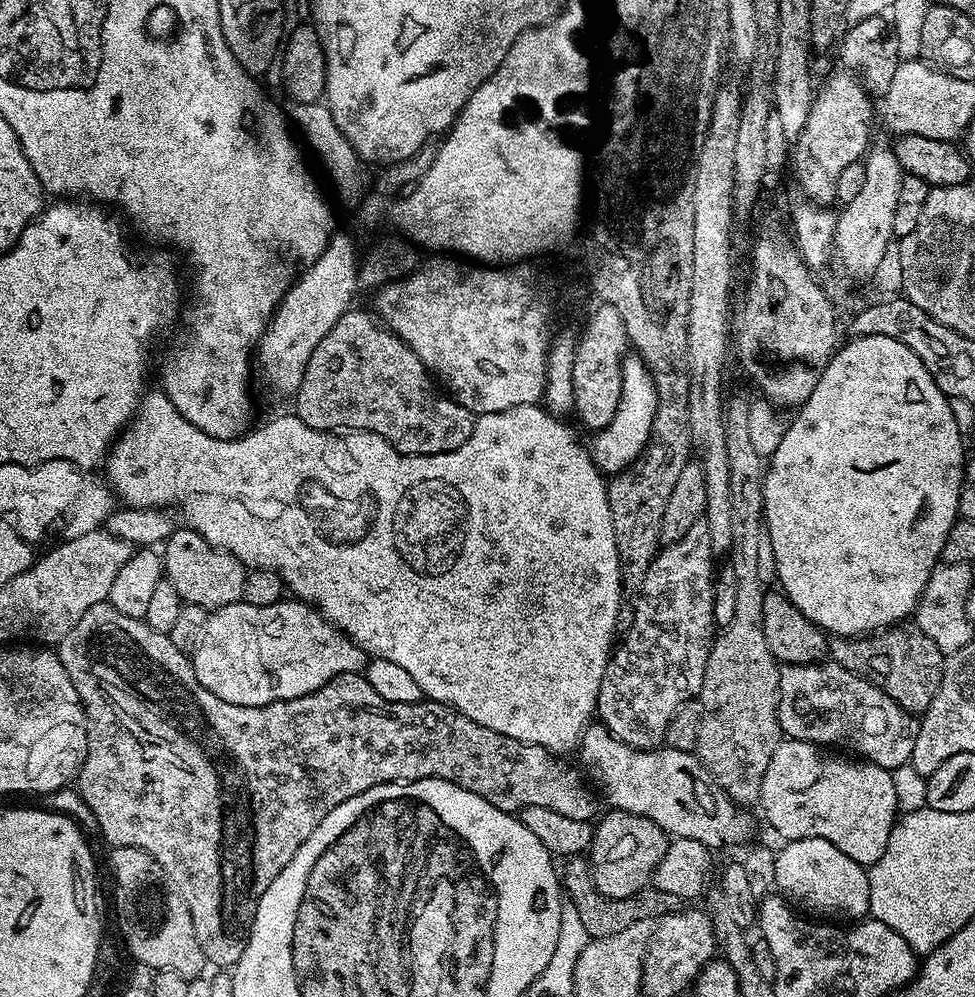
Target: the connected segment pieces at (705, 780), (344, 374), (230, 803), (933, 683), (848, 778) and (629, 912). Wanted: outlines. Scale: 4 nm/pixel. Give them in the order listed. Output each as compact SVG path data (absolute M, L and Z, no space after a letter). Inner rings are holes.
M599 722L589 723L580 735L578 753L583 771L592 775L591 783L595 785L609 800L611 807L617 812L638 814L642 818L650 818L669 837L681 840L702 842L709 850L724 848L727 844L747 845L752 836L752 820L747 811L741 810L726 793L714 782L714 778L704 769L704 765L691 752L674 750L667 746L659 748L631 748L618 738L614 738L608 729Z
M356 311L344 312L342 318L338 318L334 330L330 330L330 334L326 334L326 338L314 346L314 354L310 354L306 374L302 374L302 382L294 397L294 414L314 430L373 432L390 442L390 446L394 446L403 456L434 456L456 452L458 446L470 438L473 412L441 391L414 350L410 350L410 346L402 342L395 332L383 323L376 324L366 313Z
M105 602L98 606L90 606L90 610L86 610L86 614L82 614L82 618L78 618L78 626L74 626L74 630L70 630L70 634L66 634L66 638L62 638L58 645L58 655L62 666L66 670L66 674L70 674L70 682L74 682L74 690L78 690L78 698L84 707L84 718L88 722L88 748L84 751L84 762L80 765L78 773L78 791L80 797L86 802L86 806L90 806L90 810L94 814L94 818L100 827L100 836L102 840L108 843L112 848L137 848L138 850L146 850L146 854L150 854L150 858L154 858L154 862L158 862L158 866L164 872L164 879L169 885L184 899L186 906L190 910L190 918L194 922L194 934L198 934L198 946L202 946L202 954L205 961L209 965L217 964L215 967L220 970L231 969L242 958L242 954L246 950L246 942L248 941L248 931L252 929L252 919L256 913L256 903L262 898L262 894L266 894L266 890L270 886L270 882L274 882L274 878L278 878L278 874L282 874L282 870L286 866L286 862L290 862L290 858L294 858L294 854L298 854L298 846L302 846L302 842L306 842L306 838L310 838L310 834L314 834L314 830L318 827L318 822L322 822L322 818L326 818L326 814L330 814L330 810L334 810L334 806L342 806L342 802L346 802L350 798L354 798L358 794L362 794L366 790L370 790L379 784L394 784L397 782L407 782L409 780L421 780L429 776L430 778L438 778L446 782L454 782L458 786L462 786L462 790L470 790L474 794L478 794L482 798L486 798L486 802L490 802L490 806L498 806L498 810L503 812L511 812L513 814L521 813L522 810L540 806L542 808L554 810L562 816L567 816L571 820L578 821L593 821L599 813L598 804L594 796L595 791L582 782L581 773L577 768L564 766L559 760L559 757L553 756L553 753L545 750L544 747L534 746L533 744L522 744L517 740L506 738L502 734L498 734L494 730L490 730L486 726L478 726L478 722L474 722L470 718L466 718L461 712L456 712L452 708L446 707L444 704L437 704L435 700L425 699L423 702L416 704L403 704L402 702L386 702L385 698L376 694L370 682L364 674L360 672L342 672L339 676L334 677L330 682L326 682L326 686L322 686L318 690L314 690L310 694L302 694L302 698L290 698L289 700L275 700L272 704L266 706L238 706L226 702L222 698L218 698L214 694L210 694L210 690L206 690L206 686L202 686L202 682L198 682L196 672L192 668L192 661L184 655L182 650L178 650L178 646L174 646L174 642L170 642L170 638L166 632L154 630L148 624L144 623L143 619L130 618L129 615L122 614L116 610L112 604Z
M908 622L867 636L832 636L828 641L828 656L831 663L877 684L889 698L898 702L898 706L902 706L902 710L913 714L923 714L930 706L934 694L938 694L946 659L931 638L926 638L922 630Z
M781 739L780 745L774 750L774 758L770 758L770 766L766 766L758 804L764 807L764 816L769 826L778 835L784 836L785 841L826 838L826 842L834 842L842 854L850 854L854 862L865 866L882 858L882 850L886 850L886 842L898 819L894 782L889 769L825 750L811 740Z
M572 858L562 868L562 888L567 899L572 902L582 923L592 938L618 934L618 930L626 930L626 926L634 926L639 920L659 920L662 916L669 916L681 911L682 901L678 894L666 894L666 890L658 890L651 886L642 889L630 898L606 898L594 886L592 869L587 859Z

